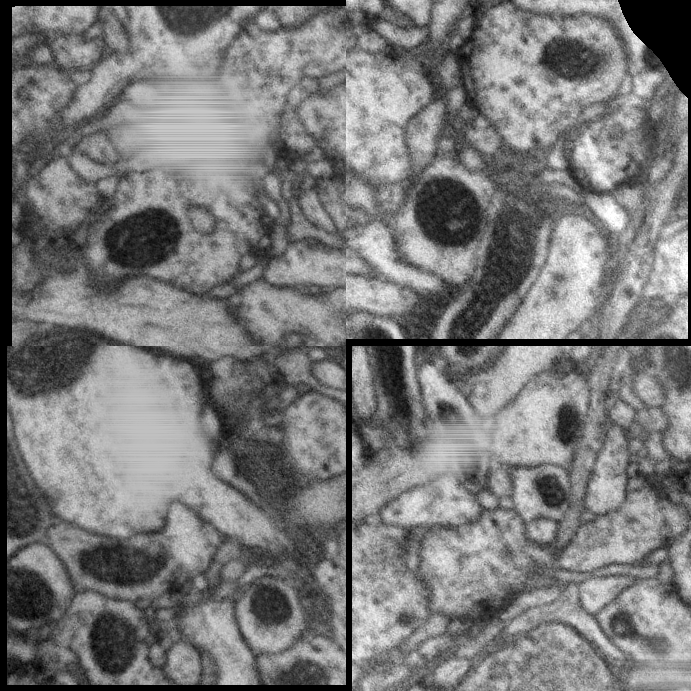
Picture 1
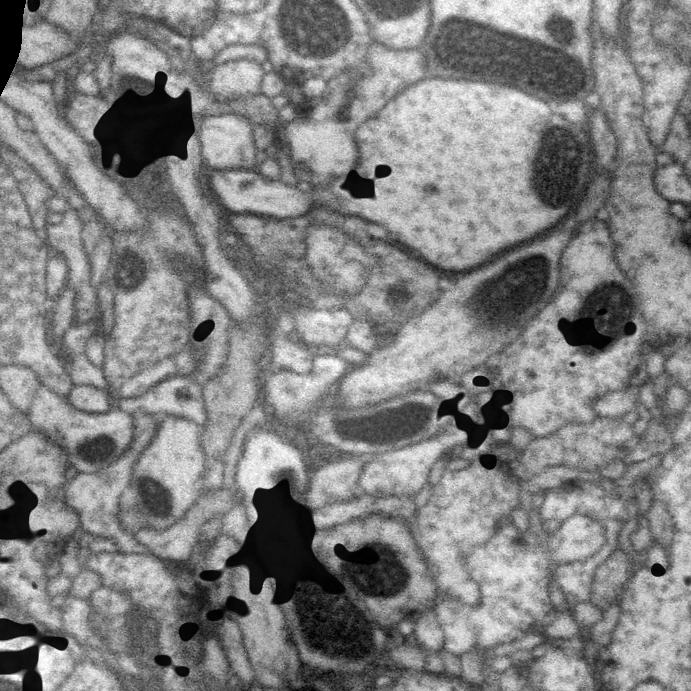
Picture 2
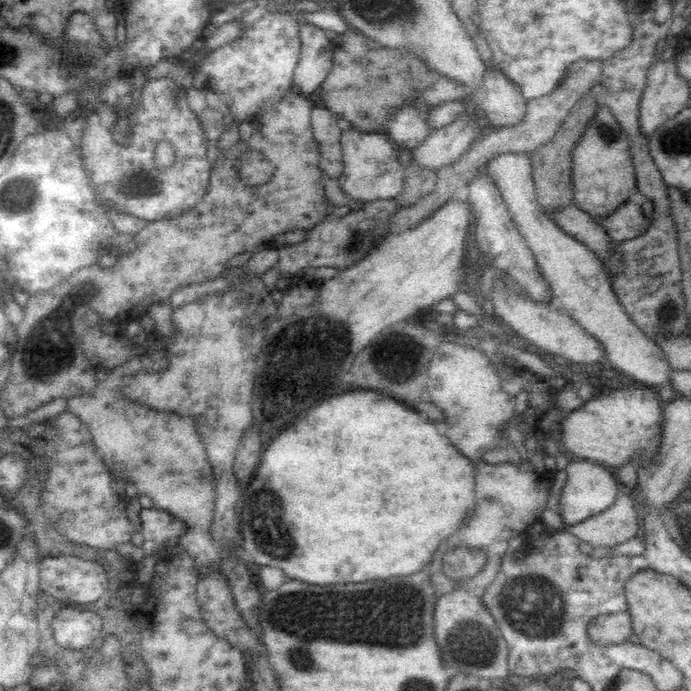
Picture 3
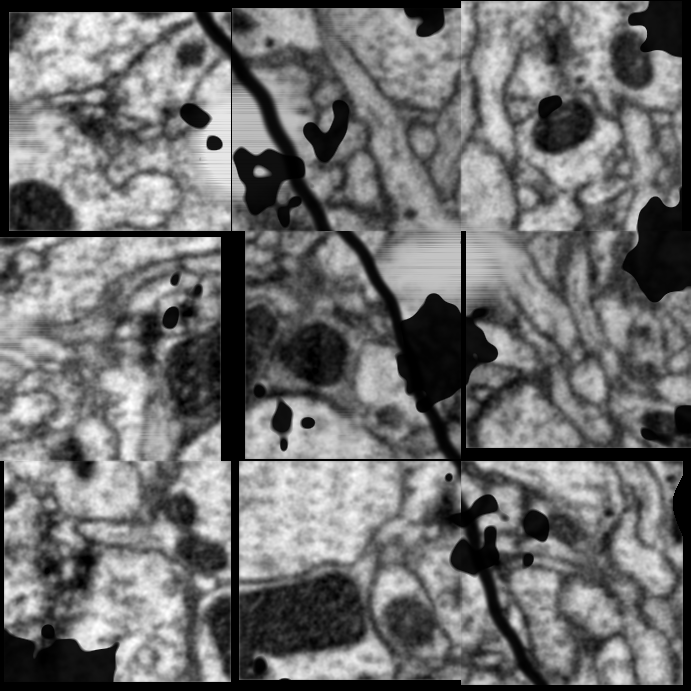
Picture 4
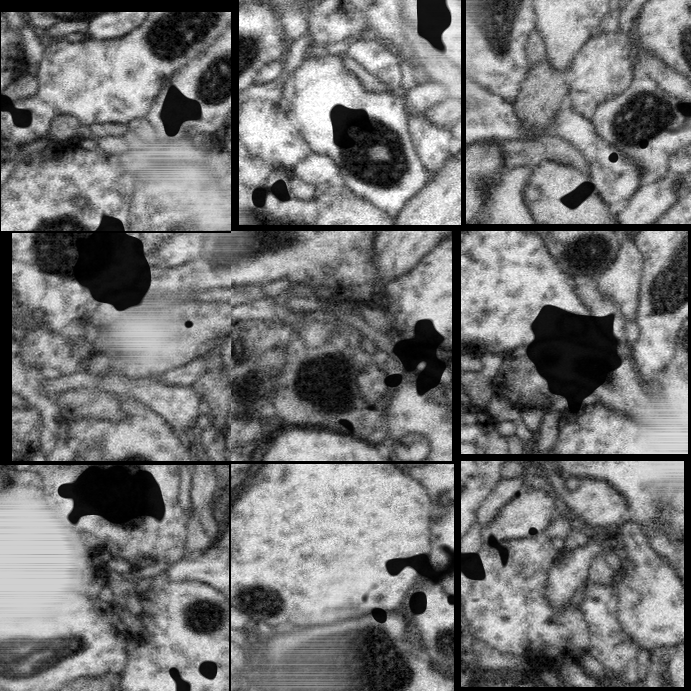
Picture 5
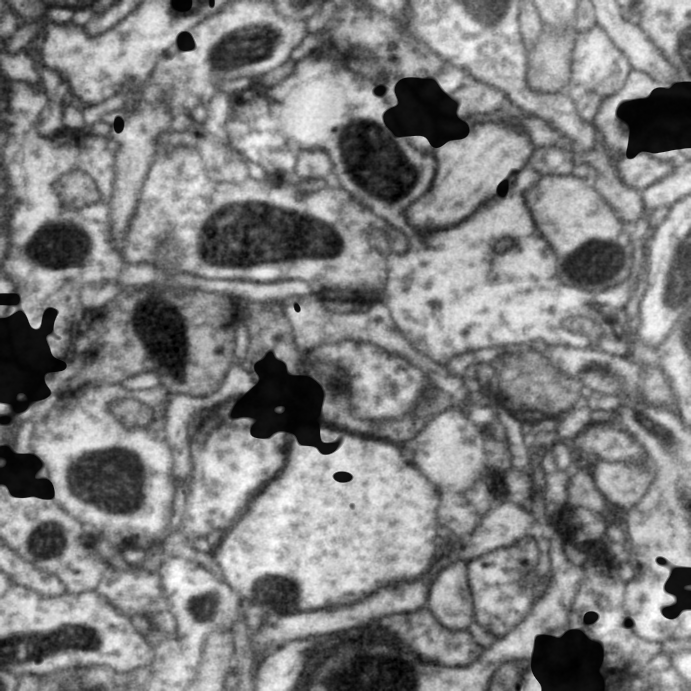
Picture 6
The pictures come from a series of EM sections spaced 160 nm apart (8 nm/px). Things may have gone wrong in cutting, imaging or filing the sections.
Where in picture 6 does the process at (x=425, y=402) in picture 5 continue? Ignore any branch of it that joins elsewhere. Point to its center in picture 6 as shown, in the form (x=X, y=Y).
(x=450, y=451)

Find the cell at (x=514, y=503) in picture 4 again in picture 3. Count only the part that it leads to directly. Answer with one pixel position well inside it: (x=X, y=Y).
(x=620, y=524)

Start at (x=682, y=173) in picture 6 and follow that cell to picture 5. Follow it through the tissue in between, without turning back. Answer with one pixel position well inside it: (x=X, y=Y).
(x=651, y=200)

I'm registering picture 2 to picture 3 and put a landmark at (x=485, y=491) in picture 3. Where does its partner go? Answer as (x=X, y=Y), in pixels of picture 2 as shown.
(x=337, y=153)

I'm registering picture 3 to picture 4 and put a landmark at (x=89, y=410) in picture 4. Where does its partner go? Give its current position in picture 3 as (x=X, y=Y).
(x=192, y=384)

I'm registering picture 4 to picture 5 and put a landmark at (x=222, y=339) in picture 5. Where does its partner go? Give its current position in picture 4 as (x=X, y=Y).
(x=157, y=305)

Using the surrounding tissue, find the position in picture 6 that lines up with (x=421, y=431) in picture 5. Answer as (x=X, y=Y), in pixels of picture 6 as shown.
(x=431, y=431)

